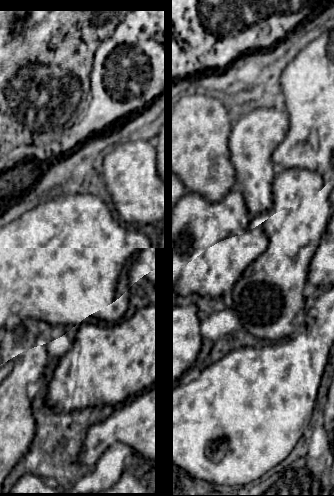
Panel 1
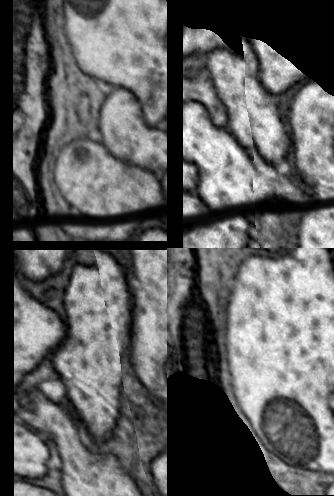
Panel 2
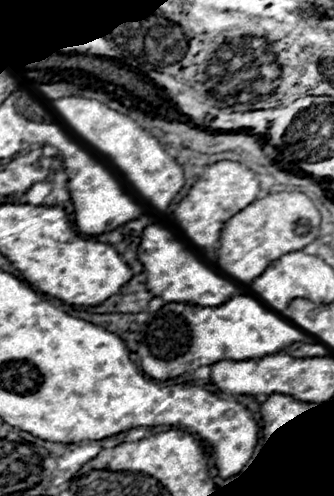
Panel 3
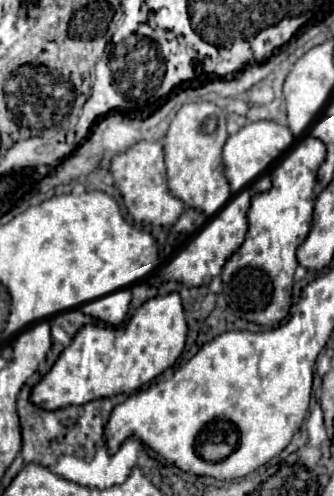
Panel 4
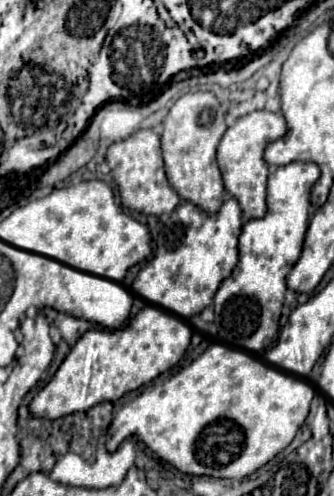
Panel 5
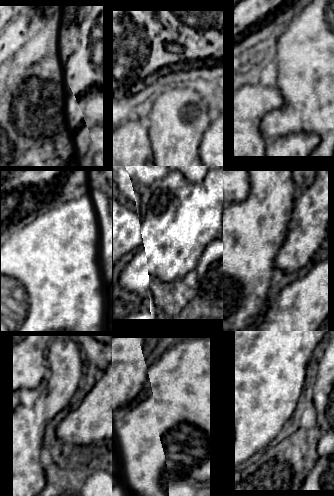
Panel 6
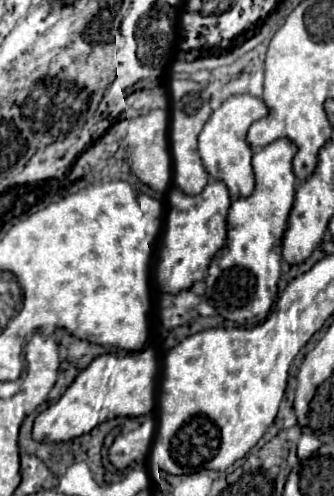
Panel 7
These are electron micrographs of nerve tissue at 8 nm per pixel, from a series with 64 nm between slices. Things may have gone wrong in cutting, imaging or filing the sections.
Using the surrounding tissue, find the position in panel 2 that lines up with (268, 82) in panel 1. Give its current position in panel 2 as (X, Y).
(82, 85)

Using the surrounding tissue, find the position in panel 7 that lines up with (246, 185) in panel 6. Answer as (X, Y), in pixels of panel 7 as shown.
(252, 181)

